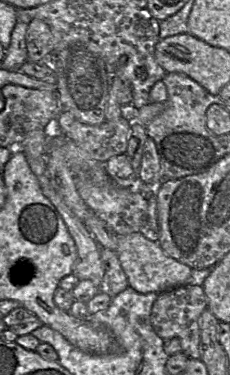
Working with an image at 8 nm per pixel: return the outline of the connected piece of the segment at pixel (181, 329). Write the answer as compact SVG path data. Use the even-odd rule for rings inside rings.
M184 284L158 294L151 308L150 322L155 333L163 340L178 338L181 352L188 358L200 359L199 318L206 308L207 300L202 286Z

